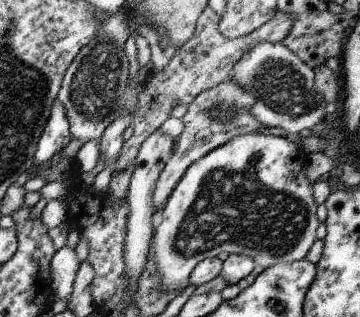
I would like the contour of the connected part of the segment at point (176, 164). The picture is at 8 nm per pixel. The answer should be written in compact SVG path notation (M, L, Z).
M230 79L224 80L218 86L214 88L202 91L195 99L188 105L188 110L185 116L182 118L184 123L183 132L174 140L174 146L172 149L171 157L167 162L167 165L163 168L163 171L159 174L154 194L152 195L152 201L154 203L155 211L163 209L171 192L175 189L177 183L182 178L182 175L187 171L187 168L194 164L199 158L206 156L212 149L223 145L226 141L234 138L238 135L243 135L251 132L264 131L264 126L257 122L249 113L251 103L254 103L252 97L255 97L255 93L247 94L240 89L238 85L235 85Z

